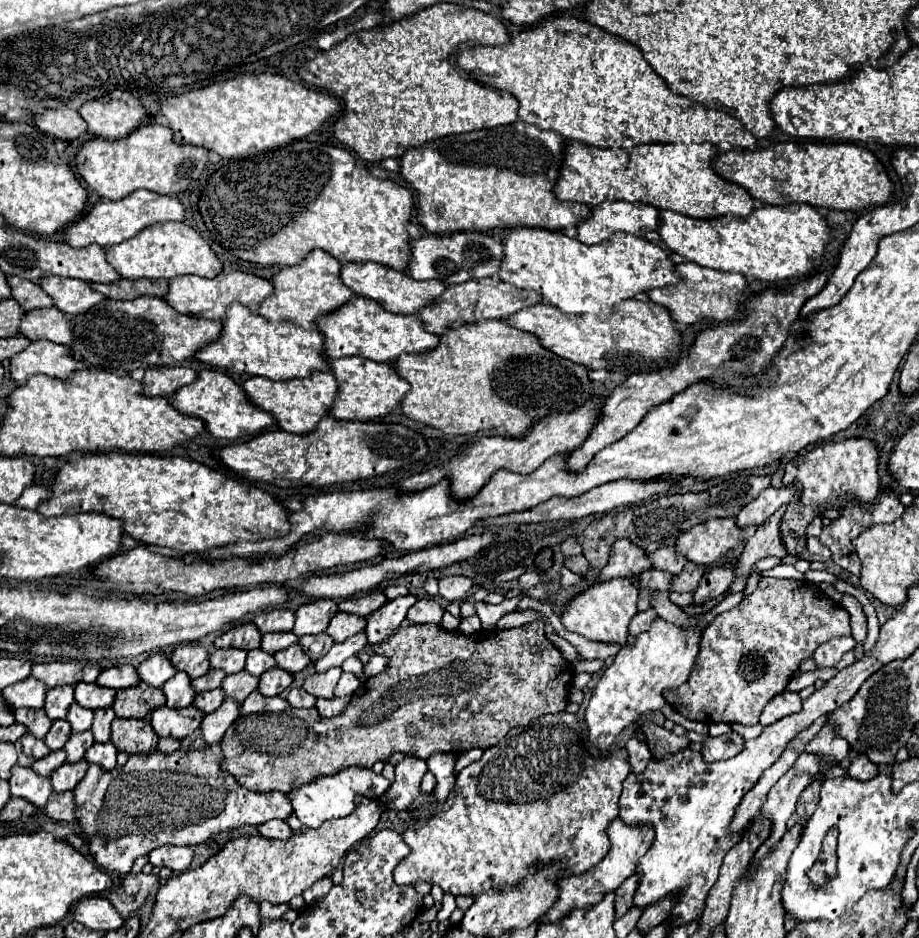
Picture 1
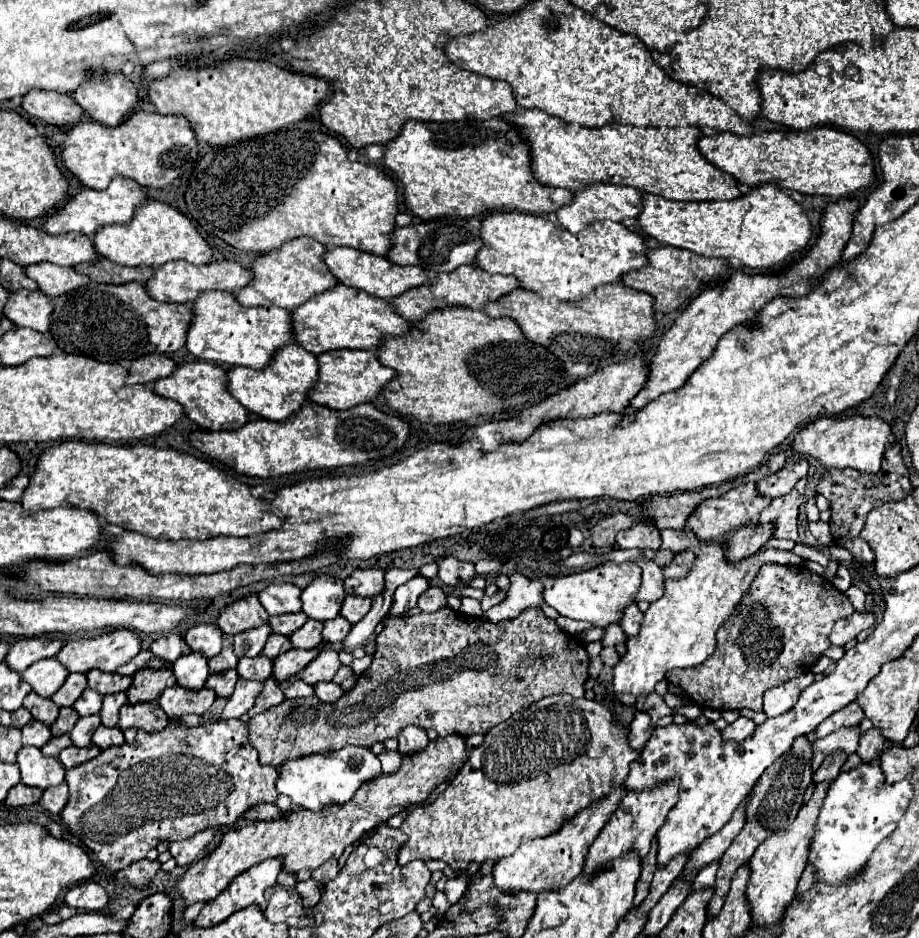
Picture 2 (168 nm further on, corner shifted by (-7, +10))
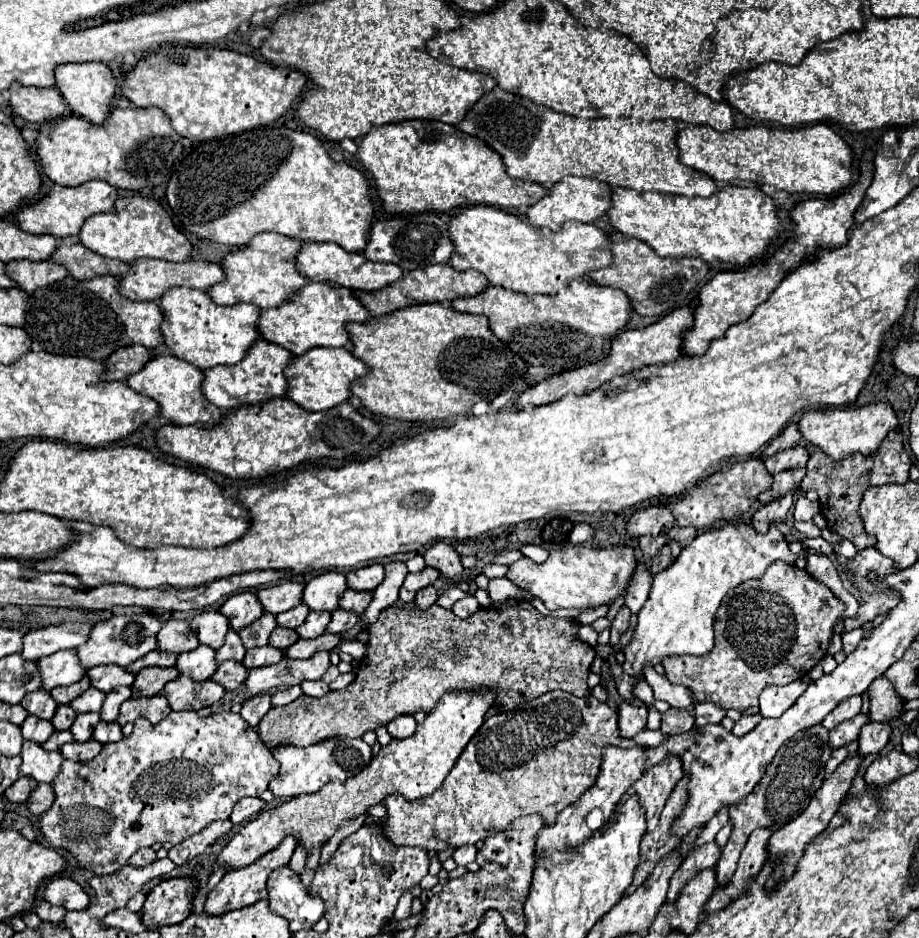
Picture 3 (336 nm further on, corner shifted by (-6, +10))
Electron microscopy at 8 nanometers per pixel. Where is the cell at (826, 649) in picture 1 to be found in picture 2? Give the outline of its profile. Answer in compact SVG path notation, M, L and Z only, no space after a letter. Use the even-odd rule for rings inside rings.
M854 612L848 618L842 618L834 624L834 630L830 634L830 642L834 646L844 646L846 642L854 640L862 630L872 628L874 626L874 614L872 612Z

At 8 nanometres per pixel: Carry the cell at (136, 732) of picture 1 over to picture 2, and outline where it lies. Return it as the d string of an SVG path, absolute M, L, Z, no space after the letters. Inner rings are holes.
M146 702L146 704L124 704L120 708L120 720L118 728L142 728L146 732L160 732L168 724L166 712L160 708L158 702Z

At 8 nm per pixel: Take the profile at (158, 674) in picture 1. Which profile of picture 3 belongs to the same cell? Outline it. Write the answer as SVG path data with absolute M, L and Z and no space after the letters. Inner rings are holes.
M185 620L165 622L159 636L157 636L157 640L159 640L161 650L175 652L175 654L189 652L189 650L195 650L199 646L197 636L191 632L189 622L185 622Z

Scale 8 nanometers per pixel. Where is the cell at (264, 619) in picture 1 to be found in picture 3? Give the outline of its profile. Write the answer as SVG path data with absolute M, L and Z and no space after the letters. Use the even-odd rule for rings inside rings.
M285 580L281 584L257 590L257 596L259 596L259 602L263 604L263 608L267 612L279 614L279 612L287 612L287 610L295 608L297 604L301 604L303 588L305 588L303 582Z

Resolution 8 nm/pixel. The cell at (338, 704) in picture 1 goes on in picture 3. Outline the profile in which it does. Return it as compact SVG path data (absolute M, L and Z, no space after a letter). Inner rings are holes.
M303 680L299 686L301 686L301 690L303 690L305 696L313 696L313 698L321 698L323 694L329 692L329 686L323 680L313 680L313 682Z

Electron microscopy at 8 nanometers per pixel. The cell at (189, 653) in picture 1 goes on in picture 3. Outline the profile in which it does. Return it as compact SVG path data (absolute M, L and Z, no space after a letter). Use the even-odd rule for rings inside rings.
M201 612L191 620L191 628L201 644L211 648L221 648L225 642L225 634L229 630L229 620L221 612Z

